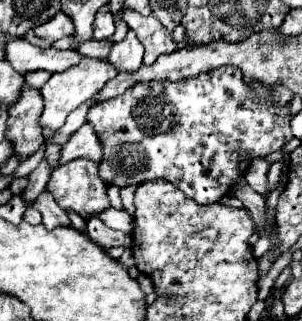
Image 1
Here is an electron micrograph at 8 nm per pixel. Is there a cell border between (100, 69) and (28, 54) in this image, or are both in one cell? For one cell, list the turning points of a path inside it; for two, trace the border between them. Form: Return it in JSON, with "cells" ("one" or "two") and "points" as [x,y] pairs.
{"cells":"two","points":[[52,73],[64,72],[67,68],[70,68],[71,66],[78,64],[78,61],[81,61],[82,55]]}

